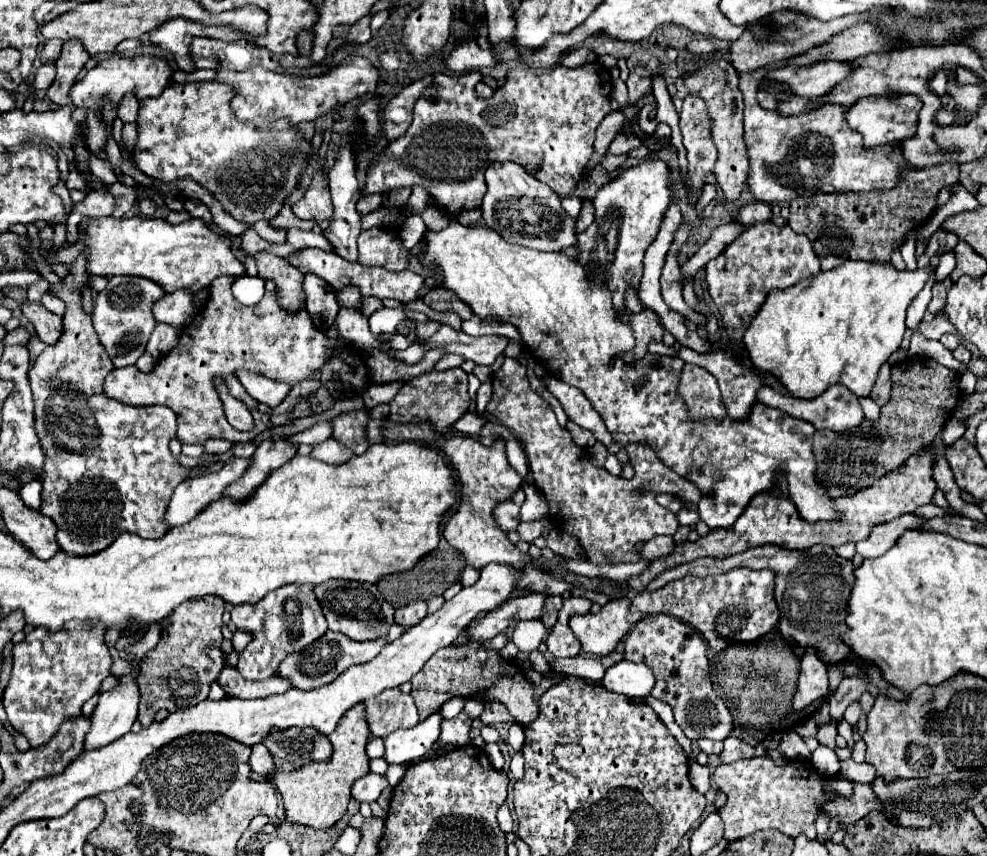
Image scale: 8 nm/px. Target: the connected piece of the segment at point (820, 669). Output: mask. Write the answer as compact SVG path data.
M807 649L801 657L801 675L797 683L797 693L793 699L793 709L801 711L813 701L825 699L829 681L827 681L827 663L819 659L815 649Z

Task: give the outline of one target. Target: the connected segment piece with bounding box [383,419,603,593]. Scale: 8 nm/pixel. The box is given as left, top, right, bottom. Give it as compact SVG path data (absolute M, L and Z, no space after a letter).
M385 419L383 437L387 441L423 441L423 443L435 443L451 459L453 467L457 469L461 487L463 487L463 499L461 499L459 511L455 515L451 515L449 523L445 525L443 537L447 539L447 543L453 549L457 549L457 551L463 553L467 565L471 565L475 569L481 569L487 563L493 563L495 561L495 563L501 563L501 565L515 565L515 569L519 569L519 571L523 571L525 565L535 565L541 571L553 575L555 579L561 579L565 583L575 585L577 589L585 589L585 591L593 591L593 593L601 593L603 591L601 589L601 581L603 581L601 577L583 577L583 575L571 573L569 569L565 569L561 565L561 559L559 557L555 557L555 559L543 559L543 557L533 559L529 553L521 553L507 539L507 533L499 529L499 525L493 519L495 505L499 505L501 501L511 499L513 493L523 483L523 479L519 477L519 473L515 469L511 469L511 465L509 465L509 461L505 457L505 443L501 439L499 439L499 443L495 441L495 445L485 447L485 445L481 445L479 441L475 441L471 437L449 437L449 439L445 439L443 435L435 433L429 423L399 425L399 423L393 423L389 419Z

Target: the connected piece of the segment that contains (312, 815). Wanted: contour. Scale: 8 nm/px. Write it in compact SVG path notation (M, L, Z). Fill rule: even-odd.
M355 705L351 711L347 711L341 719L339 725L328 736L332 747L333 754L329 761L325 763L307 763L297 771L291 773L281 773L275 771L275 763L271 759L271 753L263 745L255 745L249 765L255 773L265 775L275 783L283 797L283 807L285 807L285 819L289 823L297 825L307 825L313 829L329 829L333 827L347 811L347 803L351 799L351 785L369 773L369 759L365 753L369 737L369 727L363 715L363 705Z

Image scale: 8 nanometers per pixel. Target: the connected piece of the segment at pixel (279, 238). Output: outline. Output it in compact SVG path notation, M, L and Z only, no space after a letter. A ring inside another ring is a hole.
M262 220L262 224L253 224L252 227L259 236L270 243L283 243L286 241L287 231L274 229L265 220Z

